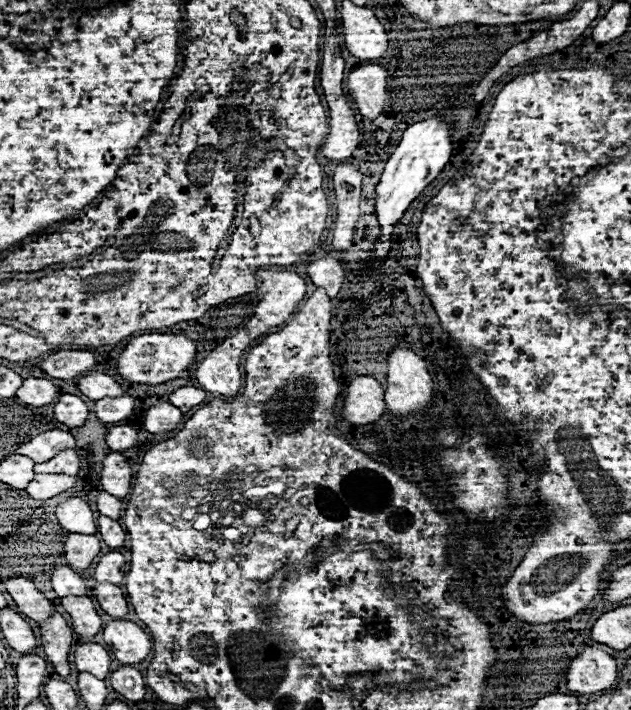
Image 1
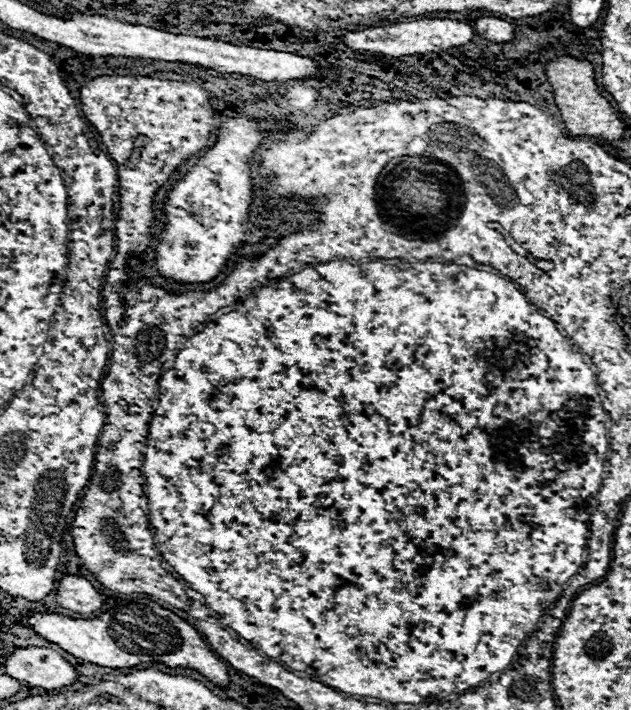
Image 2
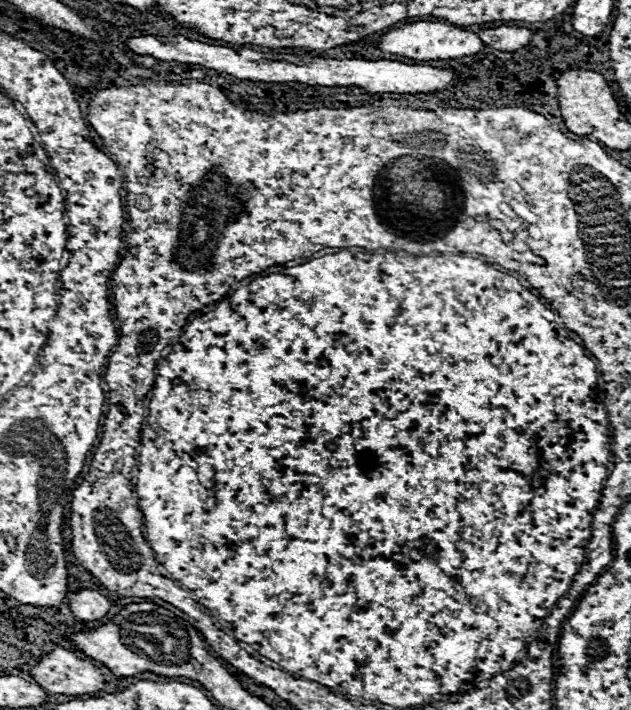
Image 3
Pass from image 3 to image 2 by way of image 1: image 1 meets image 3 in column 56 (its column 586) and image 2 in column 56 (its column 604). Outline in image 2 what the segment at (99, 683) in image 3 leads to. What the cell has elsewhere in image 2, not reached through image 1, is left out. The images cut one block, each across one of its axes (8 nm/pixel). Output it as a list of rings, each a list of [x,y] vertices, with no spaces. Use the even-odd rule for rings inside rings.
[[[36,646],[14,648],[14,652],[6,658],[4,670],[10,678],[44,690],[60,690],[62,686],[74,684],[78,678],[74,666],[58,652]]]

